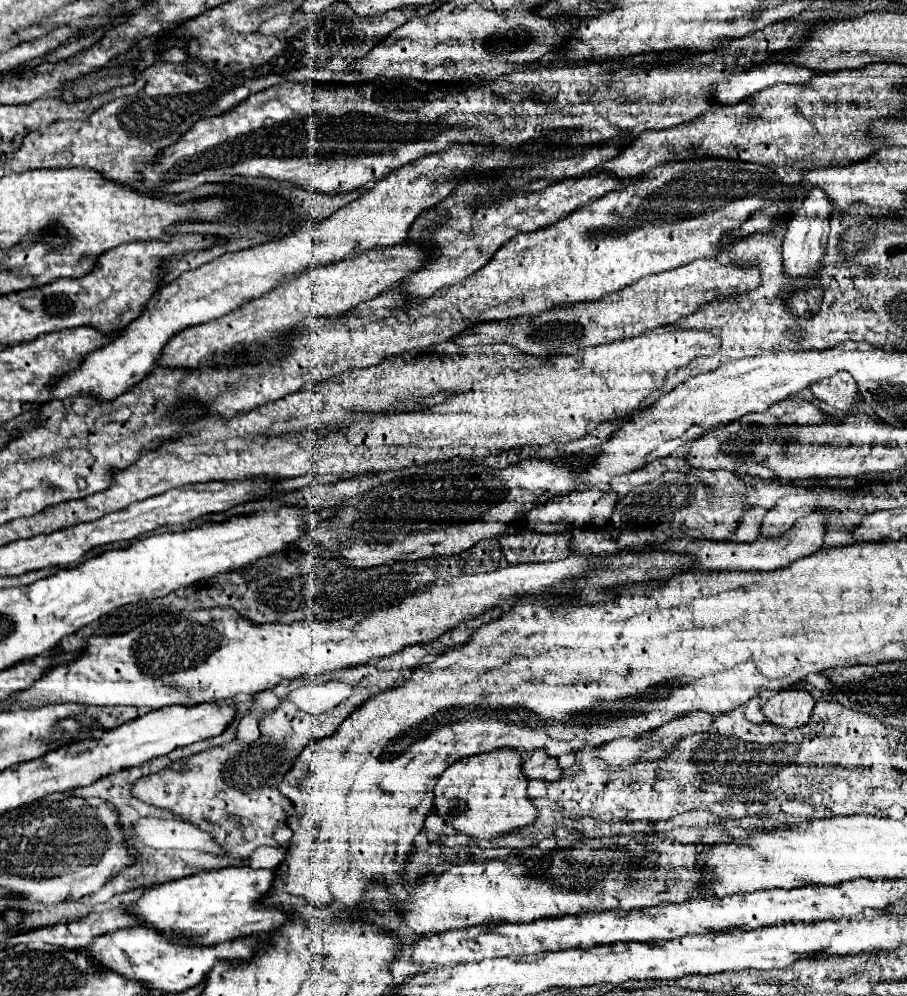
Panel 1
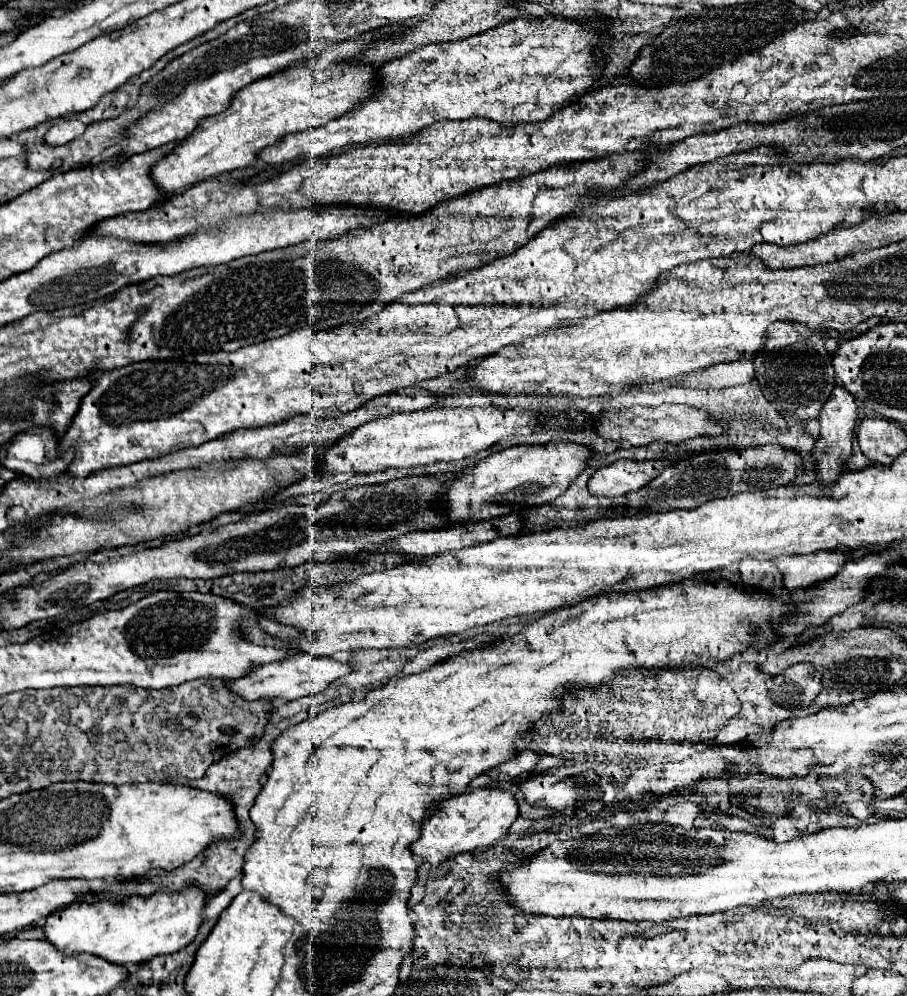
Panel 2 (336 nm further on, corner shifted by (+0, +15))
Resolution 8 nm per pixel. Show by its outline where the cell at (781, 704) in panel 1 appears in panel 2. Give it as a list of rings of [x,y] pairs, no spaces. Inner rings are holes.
[[[797,663],[785,669],[781,675],[773,677],[773,687],[769,693],[779,707],[797,711],[809,707],[819,691],[821,673],[809,663]]]

